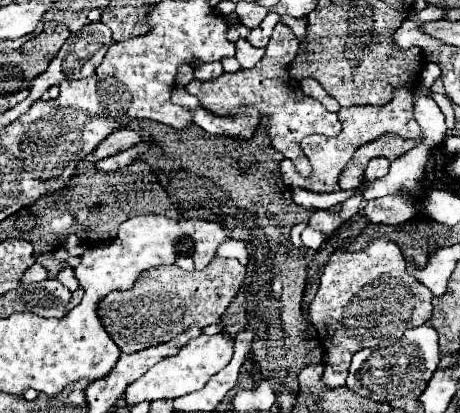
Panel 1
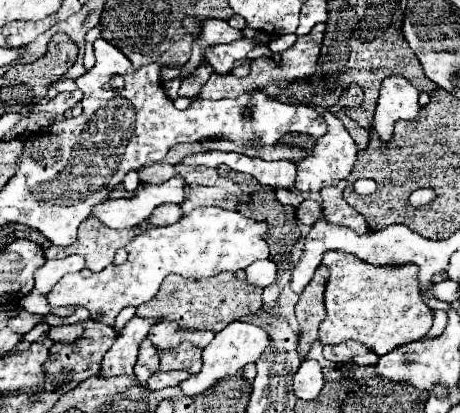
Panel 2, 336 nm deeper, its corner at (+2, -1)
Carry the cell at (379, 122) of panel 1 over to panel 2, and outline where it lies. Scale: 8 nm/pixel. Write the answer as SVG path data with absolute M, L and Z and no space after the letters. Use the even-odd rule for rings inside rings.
M339 181L339 185L335 187L323 187L319 193L321 193L321 199L323 199L323 215L325 215L325 221L329 223L335 223L335 225L343 225L343 227L349 227L353 229L355 233L363 235L363 233L369 233L369 225L367 221L363 219L361 213L357 213L353 207L347 205L347 201L343 199L343 189L345 189L345 183L347 181Z

